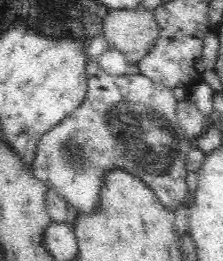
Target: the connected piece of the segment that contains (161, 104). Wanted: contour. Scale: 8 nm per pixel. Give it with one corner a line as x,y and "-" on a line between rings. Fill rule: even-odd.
99,33
90,41
84,49
86,56
89,57
89,61
86,59
85,71
86,86
88,86
86,97
70,115
40,139
31,165
33,175
44,183
45,187
54,189
62,195
66,203
76,208
78,214
92,216
100,203
99,193
104,187
104,175
120,169
138,177
154,191
156,198
166,210
174,212
188,200
186,155
195,146
194,141
187,138
178,123
176,97
172,89
154,83
142,74
126,74
120,77
108,75
96,62
99,55
109,48
106,36

